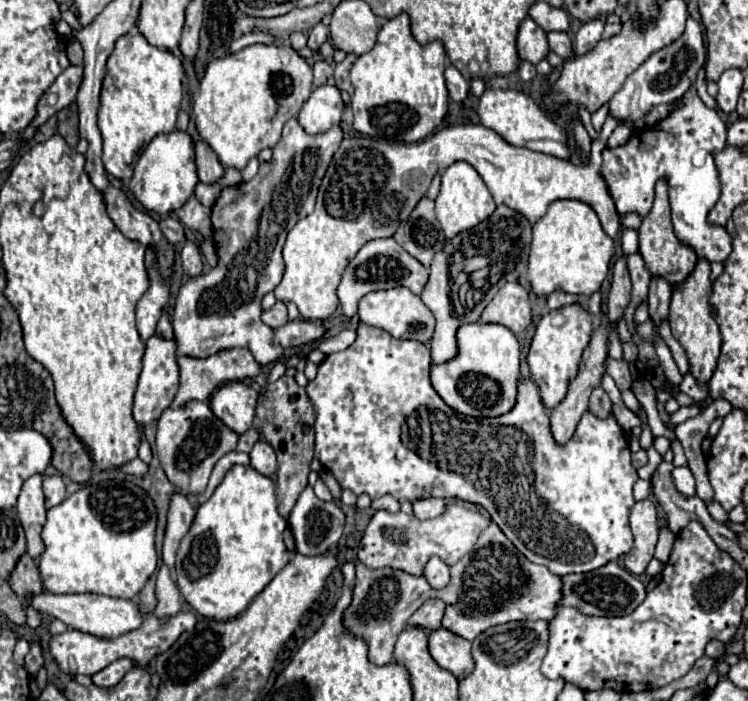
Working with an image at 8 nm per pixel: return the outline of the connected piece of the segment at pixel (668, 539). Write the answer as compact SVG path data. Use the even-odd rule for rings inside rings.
M668 527L662 528L660 530L654 558L658 559L663 563L667 563L673 549L675 539L676 535L672 533Z

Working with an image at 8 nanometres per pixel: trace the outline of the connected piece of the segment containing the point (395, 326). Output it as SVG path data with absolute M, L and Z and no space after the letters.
M395 287L395 289L367 293L359 301L359 317L361 317L361 323L381 327L387 333L391 333L393 337L415 339L415 341L421 341L421 343L427 343L433 337L435 319L431 315L431 311L423 305L421 297L411 293L407 287Z

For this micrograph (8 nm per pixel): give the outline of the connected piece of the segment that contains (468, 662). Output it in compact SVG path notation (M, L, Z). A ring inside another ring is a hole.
M445 627L429 633L429 653L437 665L451 671L459 679L473 667L471 643Z

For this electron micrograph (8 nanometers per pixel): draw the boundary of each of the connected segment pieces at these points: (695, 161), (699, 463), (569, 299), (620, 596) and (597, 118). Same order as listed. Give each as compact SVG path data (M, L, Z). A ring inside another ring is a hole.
M695 85L687 89L687 93L679 99L679 107L671 111L665 119L645 131L645 137L639 139L635 147L635 133L629 137L625 145L615 149L603 149L603 165L601 175L609 185L609 193L615 199L619 215L637 213L641 219L651 211L655 199L655 183L665 179L669 187L671 201L671 219L673 231L683 241L683 245L691 247L699 259L709 263L725 261L731 253L731 237L725 227L709 225L707 213L719 199L719 177L713 161L713 153L725 149L727 127L721 121L715 109L709 109L695 91Z
M713 399L709 406L698 416L687 419L677 425L677 439L683 445L685 457L689 461L689 469L695 475L697 481L697 497L701 497L705 503L713 501L713 489L709 485L706 457L701 449L701 441L705 439L709 431L709 425L715 417L727 415L731 405L723 399Z
M555 291L555 293L549 293L545 297L545 303L547 303L549 309L559 309L559 307L565 307L565 305L571 305L571 303L581 303L583 305L583 297L563 293L563 291Z
M607 563L591 573L569 573L561 575L563 581L563 593L561 593L561 603L577 607L585 615L629 615L637 605L643 603L645 599L645 587L643 583L633 577L629 571L619 567L617 563Z
M605 103L603 106L601 106L596 112L591 115L591 122L592 125L598 133L601 131L602 126L608 116L609 111L609 105L608 103Z

